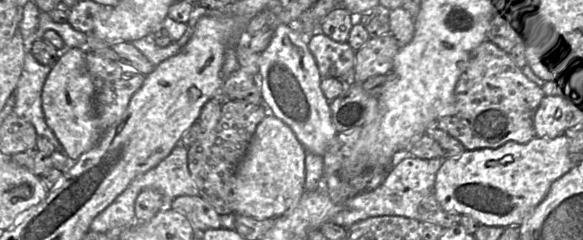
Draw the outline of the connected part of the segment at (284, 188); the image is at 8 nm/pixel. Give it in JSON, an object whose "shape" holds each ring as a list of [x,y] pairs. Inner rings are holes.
{"shape":[[[268,113],[258,124],[248,150],[237,167],[236,213],[256,219],[279,218],[292,212],[305,192],[306,148],[292,129]]]}

